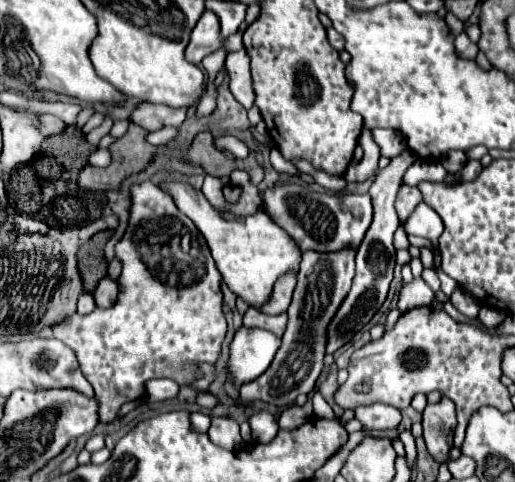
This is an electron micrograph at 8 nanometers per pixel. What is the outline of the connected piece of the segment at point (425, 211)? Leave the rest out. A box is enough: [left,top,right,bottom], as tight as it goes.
[404,203,442,270]

